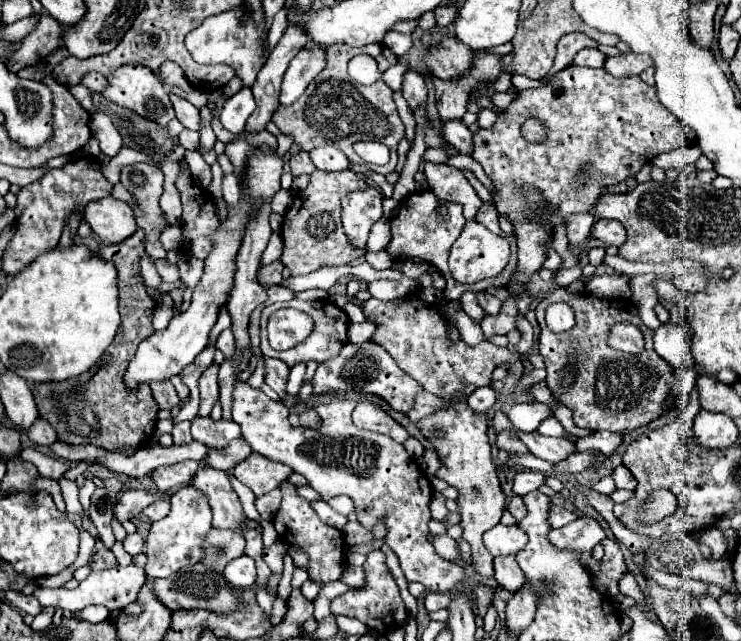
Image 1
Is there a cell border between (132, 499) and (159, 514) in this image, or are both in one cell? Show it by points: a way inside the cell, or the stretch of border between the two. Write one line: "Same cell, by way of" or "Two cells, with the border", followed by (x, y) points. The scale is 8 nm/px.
Two cells, with the border (142, 514), (143, 510), (147, 506), (150, 506), (155, 502), (161, 500), (170, 501)

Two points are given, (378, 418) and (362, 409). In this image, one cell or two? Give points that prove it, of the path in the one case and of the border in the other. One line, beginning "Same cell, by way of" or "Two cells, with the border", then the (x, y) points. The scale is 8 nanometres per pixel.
Same cell, by way of (370, 416)

